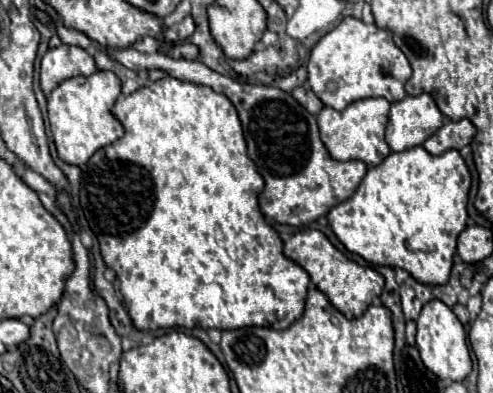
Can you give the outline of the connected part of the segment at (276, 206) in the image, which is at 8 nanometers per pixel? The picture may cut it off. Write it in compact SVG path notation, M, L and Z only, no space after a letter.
M105 48L109 58L121 62L131 70L161 70L177 80L187 80L195 84L211 86L215 92L225 94L237 108L239 118L243 122L245 140L249 148L249 156L257 164L261 176L265 178L265 190L259 196L261 210L267 218L279 224L291 226L307 226L315 222L319 216L325 216L333 206L347 200L363 180L367 172L367 164L361 160L339 162L333 160L327 152L325 144L319 138L317 120L309 114L289 92L283 92L275 86L253 86L241 84L229 76L223 76L211 68L207 68L199 60L175 60L165 52L143 54L135 48L113 50Z

